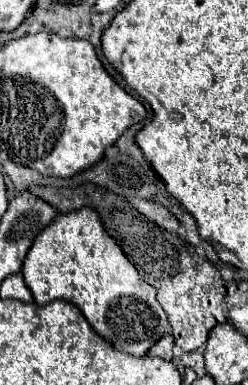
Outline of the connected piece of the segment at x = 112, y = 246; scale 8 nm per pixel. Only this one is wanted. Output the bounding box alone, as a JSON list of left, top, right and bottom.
[23,208,169,356]

